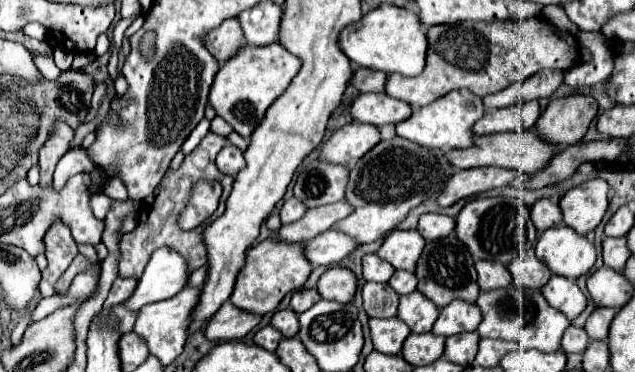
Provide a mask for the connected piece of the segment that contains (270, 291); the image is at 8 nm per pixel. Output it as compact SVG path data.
M265 239L259 245L251 247L247 251L247 263L237 275L235 291L229 301L239 309L259 315L275 311L281 299L291 291L299 291L313 271L311 261L303 255L301 247L303 243L285 243L279 239Z

